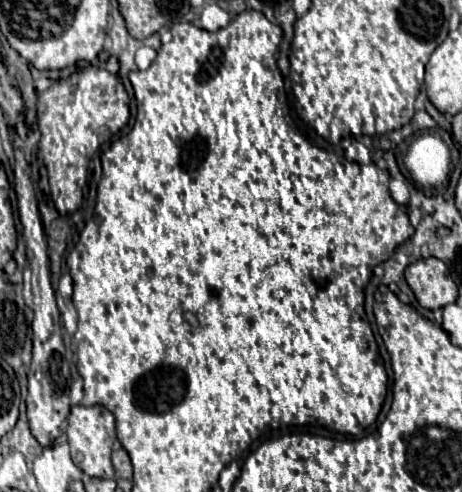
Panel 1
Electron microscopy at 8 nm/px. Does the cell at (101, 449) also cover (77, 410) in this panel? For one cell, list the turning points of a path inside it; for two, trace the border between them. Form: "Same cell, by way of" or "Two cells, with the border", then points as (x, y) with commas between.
Same cell, by way of (99, 443), (91, 416)

